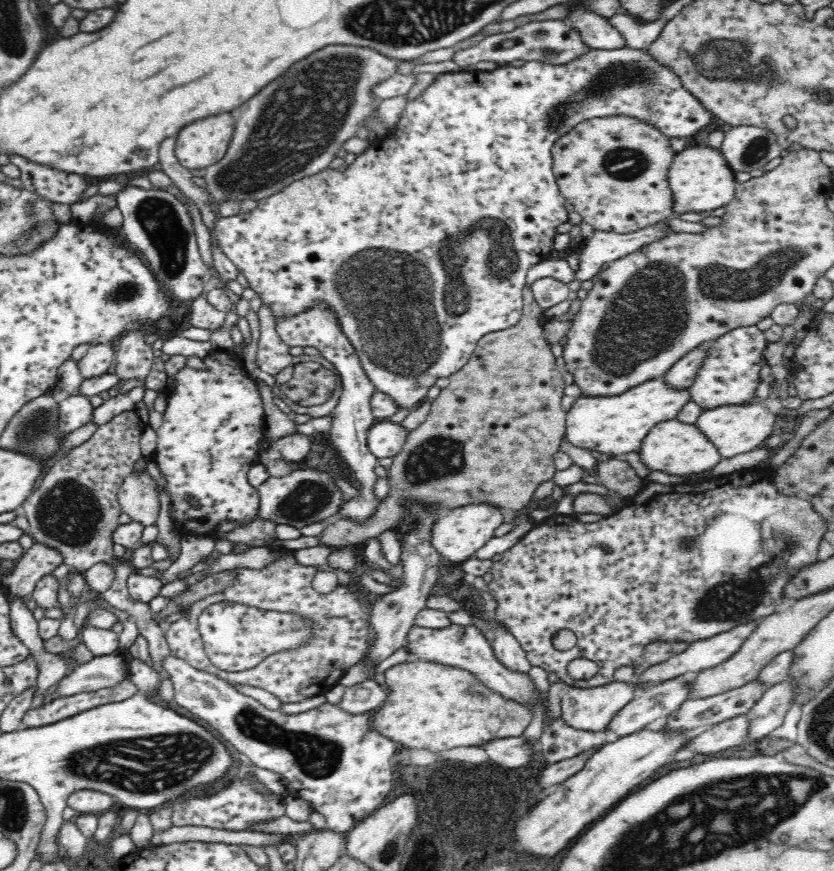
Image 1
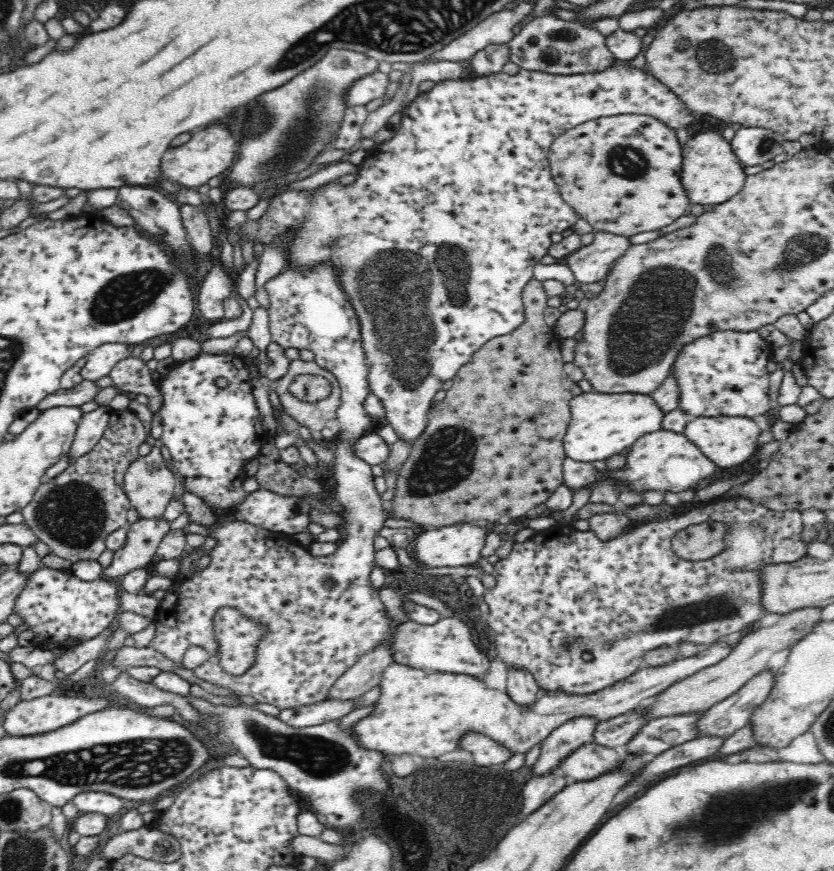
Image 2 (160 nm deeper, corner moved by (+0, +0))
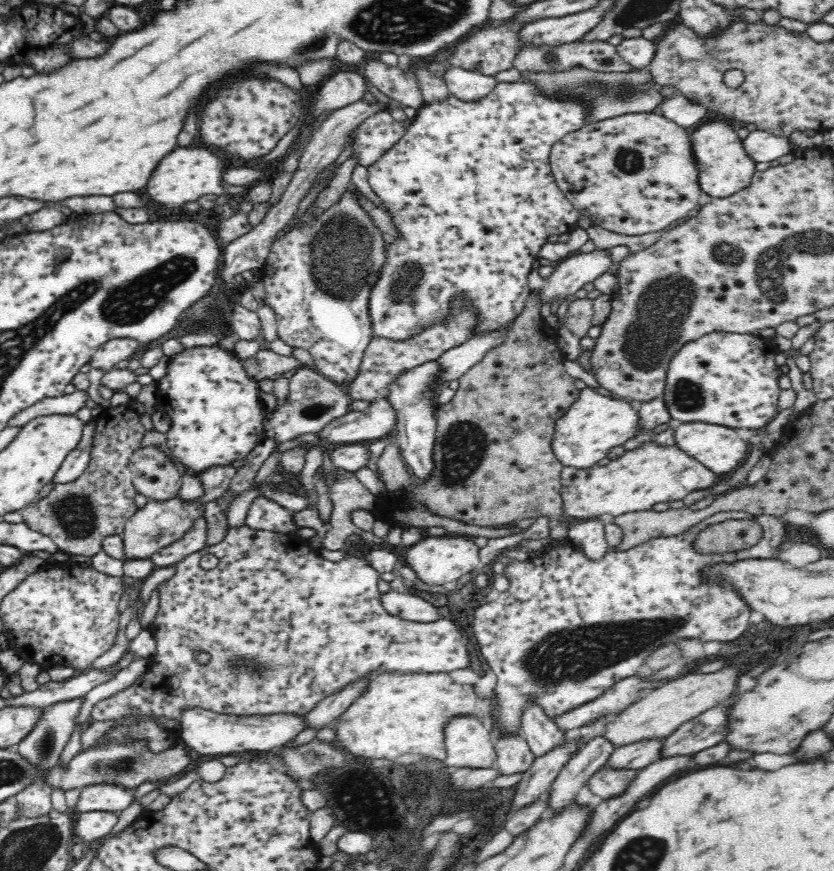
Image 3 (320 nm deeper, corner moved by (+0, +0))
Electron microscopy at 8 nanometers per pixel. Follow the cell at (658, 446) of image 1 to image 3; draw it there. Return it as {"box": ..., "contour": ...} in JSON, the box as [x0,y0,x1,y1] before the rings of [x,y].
{"box":[560,441,720,522],"contour":[[[652,441],[640,445],[636,450],[626,451],[620,458],[604,466],[594,465],[587,469],[563,467],[560,474],[563,516],[564,519],[576,519],[580,522],[608,517],[613,520],[622,514],[650,512],[659,502],[682,500],[694,490],[710,489],[720,478],[702,463],[694,461],[694,458],[678,449],[676,445],[662,447],[656,441]]]}

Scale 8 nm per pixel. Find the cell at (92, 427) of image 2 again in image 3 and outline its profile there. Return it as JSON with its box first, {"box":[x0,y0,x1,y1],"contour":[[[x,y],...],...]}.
{"box":[51,419,94,485],"contour":[[[94,419],[85,423],[82,438],[78,446],[66,456],[66,460],[64,460],[62,466],[60,466],[56,474],[52,477],[51,482],[53,485],[72,482],[86,470],[90,460],[90,442],[92,442],[94,428]]]}

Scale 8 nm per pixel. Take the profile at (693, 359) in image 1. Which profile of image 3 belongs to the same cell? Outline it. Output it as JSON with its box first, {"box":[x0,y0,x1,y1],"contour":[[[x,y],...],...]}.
{"box":[622,398,672,451],"contour":[[[662,398],[638,404],[637,411],[638,430],[622,444],[626,451],[636,450],[640,445],[654,441],[656,427],[672,420]]]}

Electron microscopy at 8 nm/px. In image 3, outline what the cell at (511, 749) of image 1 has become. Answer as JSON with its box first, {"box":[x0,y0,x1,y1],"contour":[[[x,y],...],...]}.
{"box":[446,715,497,769],"contour":[[[472,715],[450,718],[446,724],[446,764],[455,768],[486,769],[495,767],[497,753],[490,730]]]}

